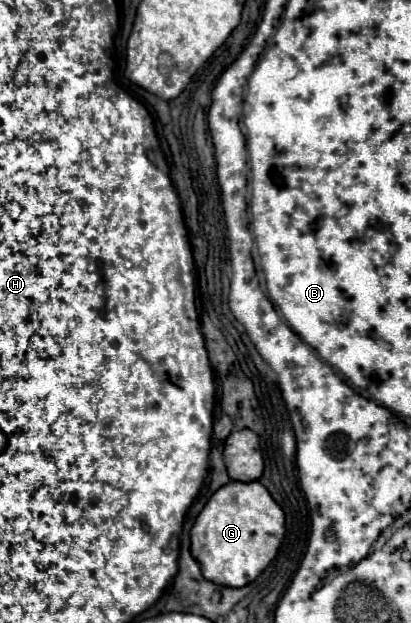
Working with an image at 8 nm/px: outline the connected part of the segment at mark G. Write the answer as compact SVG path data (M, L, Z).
M229 482L211 496L211 500L197 516L191 528L191 554L201 564L201 572L209 582L217 582L219 586L241 588L253 582L269 566L281 546L283 534L285 514L261 482Z

